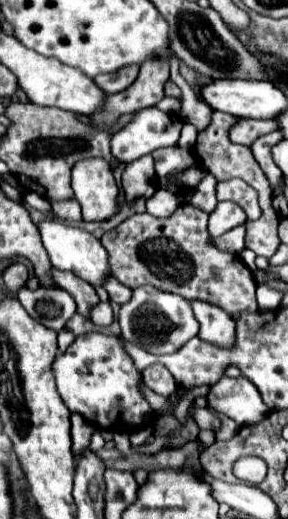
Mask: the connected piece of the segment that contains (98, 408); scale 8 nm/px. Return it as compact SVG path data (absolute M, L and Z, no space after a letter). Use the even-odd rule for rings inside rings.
M84 333L74 339L64 355L52 363L56 389L70 413L80 413L94 429L134 433L156 419L156 411L140 391L142 375L126 353L120 337L104 333Z

